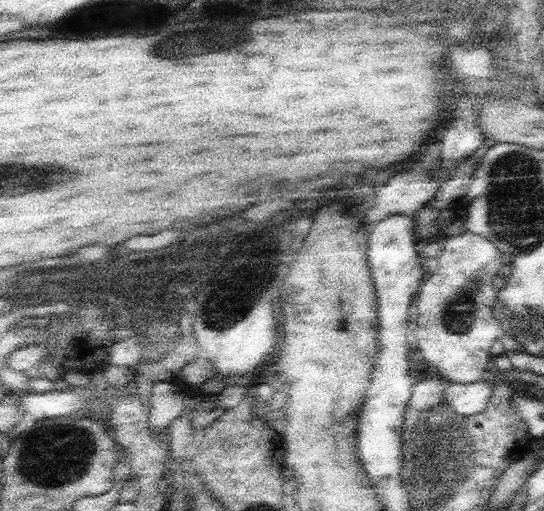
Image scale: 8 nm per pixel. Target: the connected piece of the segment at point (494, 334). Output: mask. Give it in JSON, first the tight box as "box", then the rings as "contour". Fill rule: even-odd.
{"box":[416,231,508,384],"contour":[[[469,231],[442,241],[438,260],[436,272],[424,279],[416,296],[418,353],[422,355],[426,367],[438,368],[442,380],[448,383],[472,384],[478,382],[484,377],[484,373],[492,369],[491,348],[494,341],[504,333],[501,324],[494,316],[493,304],[496,302],[499,290],[492,285],[492,280],[498,277],[498,270],[508,260],[495,242]]]}

